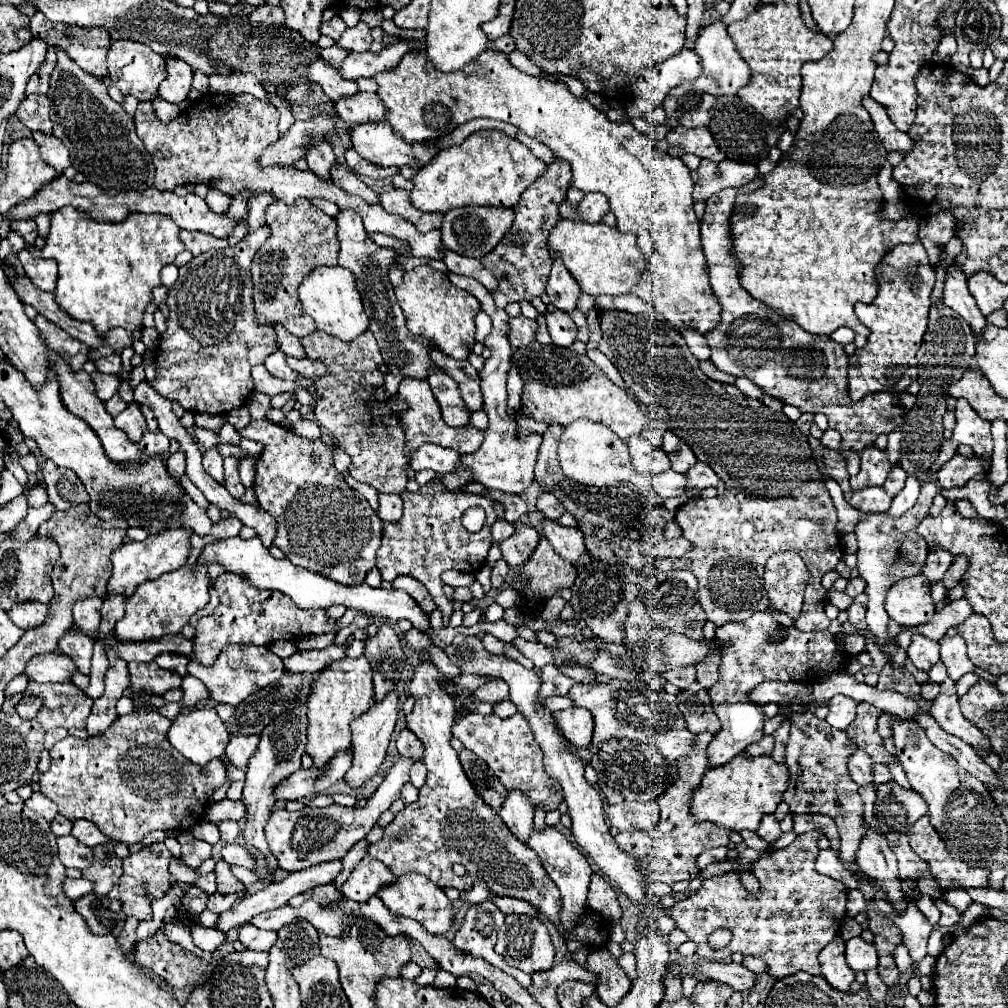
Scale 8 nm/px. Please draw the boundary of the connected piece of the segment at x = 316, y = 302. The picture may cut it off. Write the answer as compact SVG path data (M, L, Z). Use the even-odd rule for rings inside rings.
M340 266L314 268L298 286L298 294L304 306L304 312L314 318L318 330L324 330L344 342L350 342L368 328L368 316L364 312L362 298L356 288L354 274L346 268L340 268Z

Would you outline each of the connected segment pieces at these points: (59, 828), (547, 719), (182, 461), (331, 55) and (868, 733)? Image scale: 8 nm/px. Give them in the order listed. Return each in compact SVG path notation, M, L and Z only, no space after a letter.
M56 816L52 822L50 822L50 828L52 828L52 832L56 834L56 836L66 836L66 834L70 834L70 830L72 830L72 822L68 820L68 818L64 818L64 816Z
M458 634L454 640L454 646L458 648L458 658L456 658L456 666L464 672L464 674L496 674L500 676L508 688L510 688L510 700L518 706L518 710L524 714L524 718L528 720L536 742L540 744L542 752L544 752L544 770L546 774L556 780L564 792L564 800L568 804L568 812L572 816L572 834L576 838L576 842L588 852L588 856L592 858L592 862L600 868L600 872L610 878L614 882L614 886L618 890L622 890L628 898L632 898L634 902L642 904L646 900L646 890L644 884L648 882L646 872L638 870L636 860L632 860L630 854L622 852L616 844L614 838L608 832L608 826L604 822L604 810L602 810L602 798L600 792L588 784L588 780L584 778L584 760L578 758L574 752L570 752L570 742L564 738L564 734L560 732L554 712L546 708L544 700L538 696L540 692L540 676L534 670L528 670L524 666L520 666L516 660L504 656L504 654L492 654L484 648L482 640L478 636L464 636Z
M182 452L170 454L166 460L166 468L168 468L172 480L180 484L180 478L184 476L184 470L186 470L186 456L182 456Z
M332 46L332 48L318 48L318 52L324 56L324 60L328 60L328 62L332 62L332 64L340 64L344 58L346 58L346 50L342 50L342 48L338 48L338 46Z
M862 702L858 706L858 714L856 714L856 720L850 724L850 728L846 730L846 734L850 734L852 742L858 744L858 748L862 748L864 752L868 752L868 756L874 760L874 762L884 762L884 748L878 748L878 732L876 732L876 720L878 720L880 712Z

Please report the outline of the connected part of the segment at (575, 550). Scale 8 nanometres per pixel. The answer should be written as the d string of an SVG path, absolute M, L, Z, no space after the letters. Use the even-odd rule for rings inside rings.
M544 520L544 536L550 540L556 554L572 566L576 566L586 552L582 532L578 532L578 528L564 528L558 526L554 520Z

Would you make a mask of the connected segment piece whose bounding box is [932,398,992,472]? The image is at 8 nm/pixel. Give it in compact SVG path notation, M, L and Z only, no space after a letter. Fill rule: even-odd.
M960 398L956 402L956 428L952 432L952 440L944 442L940 456L936 458L936 464L932 464L932 470L936 472L950 454L956 452L956 446L960 444L968 444L972 446L972 450L978 456L990 456L992 454L992 434L990 434L990 422L982 420L972 408L970 404Z

